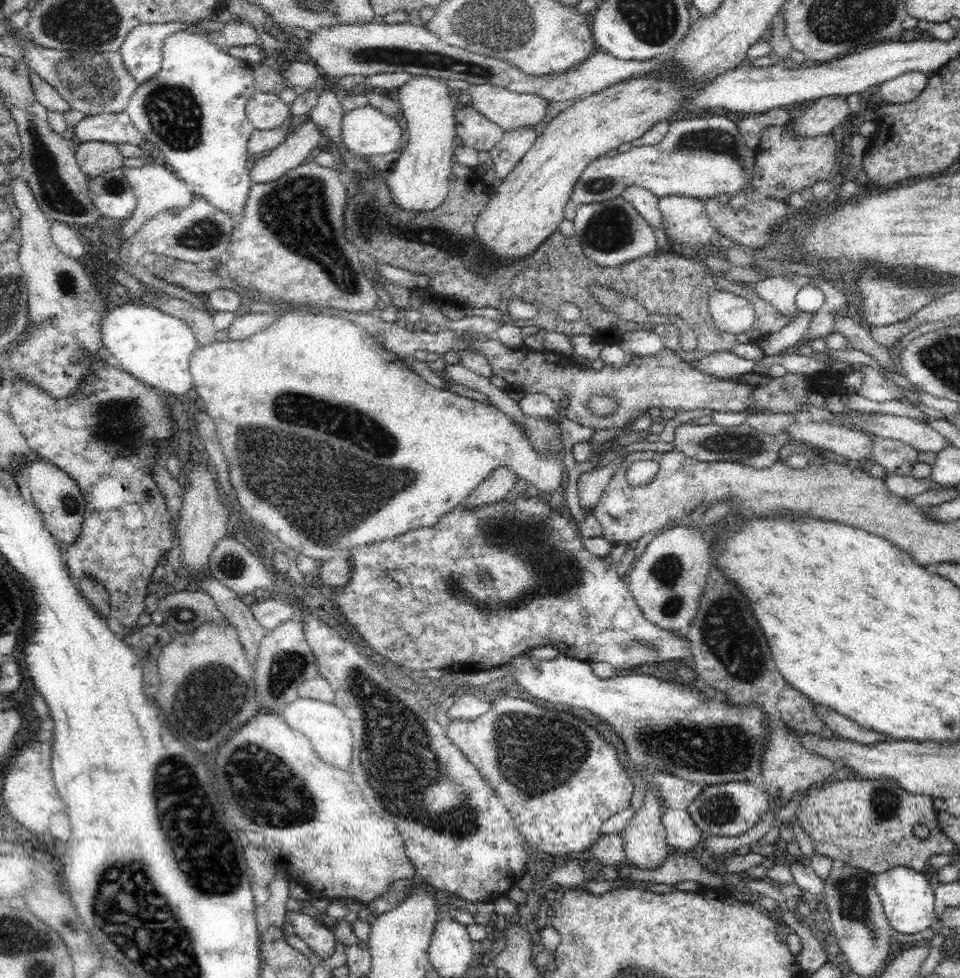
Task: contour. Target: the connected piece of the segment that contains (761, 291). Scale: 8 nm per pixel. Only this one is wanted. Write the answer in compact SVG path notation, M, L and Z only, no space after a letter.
M802 275L795 281L784 281L780 277L774 277L765 278L760 281L742 281L735 283L744 289L750 289L760 299L770 303L776 311L788 317L788 322L790 322L789 318L798 312L797 306L795 305L796 292L802 286L809 284L809 282L810 278Z

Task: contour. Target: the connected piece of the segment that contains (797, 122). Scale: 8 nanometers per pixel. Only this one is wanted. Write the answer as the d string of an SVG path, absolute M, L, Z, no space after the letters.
M825 96L805 110L798 119L789 120L792 133L802 139L813 139L836 133L848 116L847 96Z

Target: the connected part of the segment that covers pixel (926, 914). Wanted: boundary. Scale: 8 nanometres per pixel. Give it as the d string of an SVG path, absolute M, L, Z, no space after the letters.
M896 866L877 874L875 880L875 892L880 896L880 902L893 931L913 935L930 928L936 918L935 892L924 874L904 866Z

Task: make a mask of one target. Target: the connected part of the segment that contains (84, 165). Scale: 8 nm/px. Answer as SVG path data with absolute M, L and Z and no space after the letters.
M99 140L81 142L74 151L80 170L87 178L96 177L104 170L112 170L112 168L122 166L124 158L117 144L100 142Z

